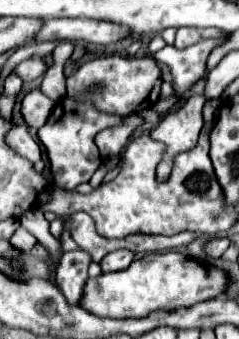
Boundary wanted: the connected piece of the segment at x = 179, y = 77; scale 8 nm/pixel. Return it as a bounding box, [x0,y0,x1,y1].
[153,38,223,116]

